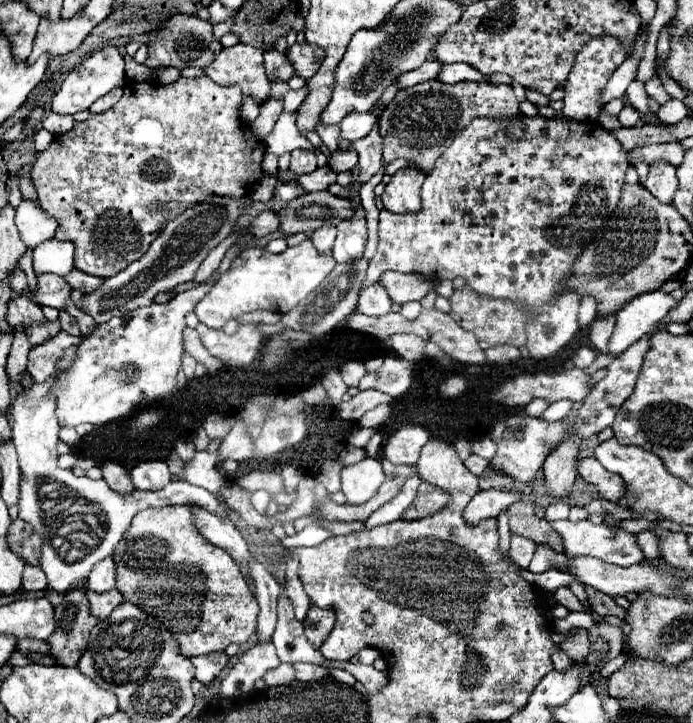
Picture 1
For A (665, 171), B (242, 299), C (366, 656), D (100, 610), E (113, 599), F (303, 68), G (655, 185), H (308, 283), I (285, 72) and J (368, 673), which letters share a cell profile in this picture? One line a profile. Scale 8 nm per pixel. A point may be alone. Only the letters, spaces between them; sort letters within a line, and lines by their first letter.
A G
B H
C
D E
F
I
J

